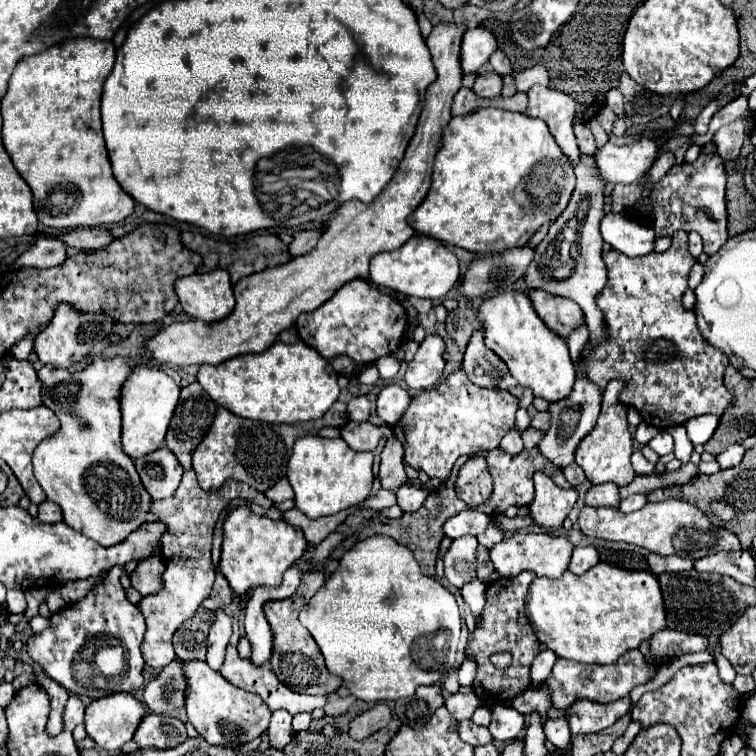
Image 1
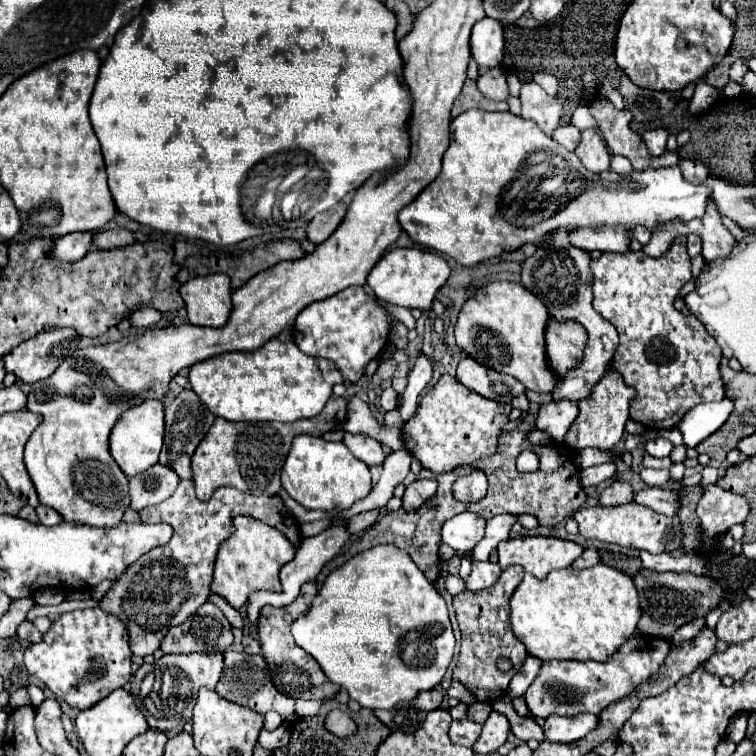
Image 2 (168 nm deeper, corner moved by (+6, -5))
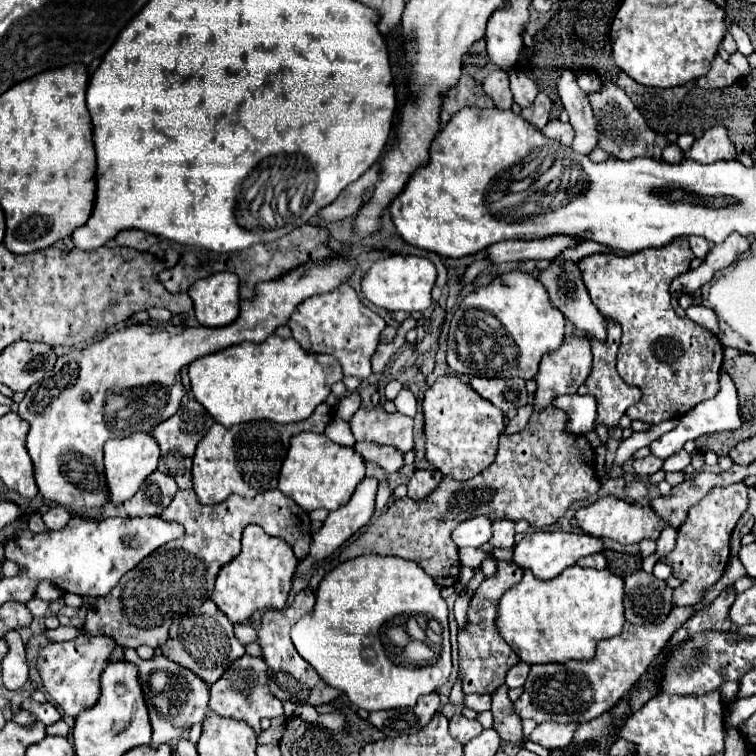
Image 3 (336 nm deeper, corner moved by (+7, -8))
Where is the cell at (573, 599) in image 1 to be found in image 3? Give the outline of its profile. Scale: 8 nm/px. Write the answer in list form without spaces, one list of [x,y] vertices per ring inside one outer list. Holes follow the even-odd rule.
[[[579,564],[567,568],[553,580],[539,580],[529,570],[525,570],[523,580],[509,588],[505,596],[501,596],[497,610],[497,632],[509,646],[513,646],[519,660],[527,664],[589,660],[595,656],[597,642],[621,634],[623,624],[623,580],[609,570],[581,568]]]

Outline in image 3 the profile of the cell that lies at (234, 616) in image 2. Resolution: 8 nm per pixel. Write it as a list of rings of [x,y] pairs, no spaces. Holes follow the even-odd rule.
[[[249,622],[235,626],[235,636],[237,636],[237,640],[239,640],[243,646],[247,646],[249,642],[255,642],[255,640],[257,640],[257,632],[251,628]]]

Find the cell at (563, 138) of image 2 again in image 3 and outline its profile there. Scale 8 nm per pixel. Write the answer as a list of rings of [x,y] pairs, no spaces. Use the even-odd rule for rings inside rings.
[[[551,120],[547,122],[547,126],[541,130],[547,138],[557,140],[565,146],[571,146],[573,142],[573,126],[569,122],[561,122],[561,120]]]

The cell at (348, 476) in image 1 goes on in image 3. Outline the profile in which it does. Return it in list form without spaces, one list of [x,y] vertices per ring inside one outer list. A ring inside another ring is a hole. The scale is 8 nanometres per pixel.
[[[301,432],[291,438],[291,446],[279,472],[278,489],[307,512],[315,508],[337,510],[349,502],[357,484],[365,478],[363,458],[349,446],[331,442],[325,434]]]

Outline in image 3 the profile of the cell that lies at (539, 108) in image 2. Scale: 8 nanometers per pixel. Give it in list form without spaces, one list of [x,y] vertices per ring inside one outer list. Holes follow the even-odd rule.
[[[509,72],[509,78],[511,78],[511,92],[515,96],[515,102],[521,106],[521,108],[527,108],[529,104],[533,104],[535,96],[537,96],[537,86],[531,78],[527,78],[525,74],[521,72]]]

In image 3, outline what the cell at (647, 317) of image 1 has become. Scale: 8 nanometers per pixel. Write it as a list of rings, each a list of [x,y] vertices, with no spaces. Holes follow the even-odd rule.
[[[681,238],[665,248],[651,248],[633,256],[609,252],[579,260],[579,270],[593,304],[603,316],[613,316],[623,328],[617,370],[625,382],[639,386],[643,392],[643,398],[627,408],[631,420],[659,424],[681,418],[699,402],[719,392],[717,378],[723,364],[723,344],[711,330],[689,318],[679,318],[671,306],[669,286],[673,278],[689,270],[693,258],[689,240]]]

